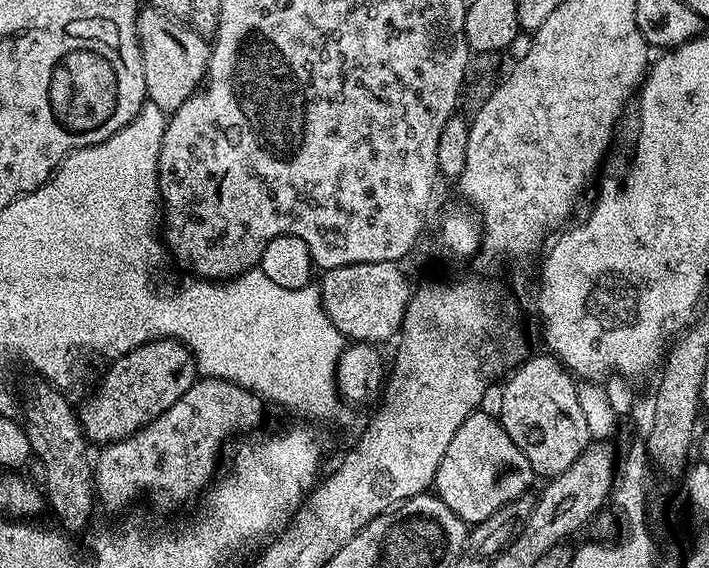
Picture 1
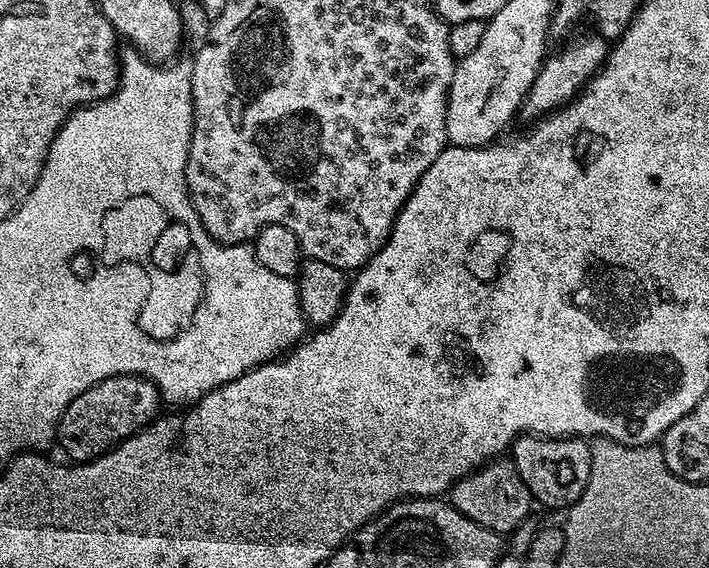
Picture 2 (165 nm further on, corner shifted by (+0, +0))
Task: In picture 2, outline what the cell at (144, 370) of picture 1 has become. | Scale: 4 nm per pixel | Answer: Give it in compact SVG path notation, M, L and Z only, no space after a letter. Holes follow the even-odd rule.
M111 376L78 394L62 414L55 443L72 462L93 460L151 424L161 411L160 391L144 376Z

